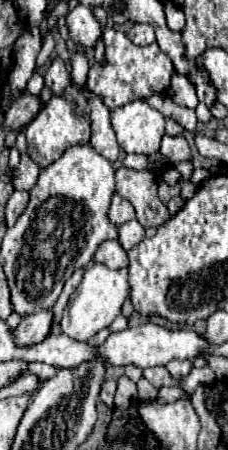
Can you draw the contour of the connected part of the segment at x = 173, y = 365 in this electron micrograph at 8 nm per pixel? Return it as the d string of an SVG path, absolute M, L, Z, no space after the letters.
M171 360L171 362L167 364L169 374L171 374L173 378L177 378L177 380L183 380L183 378L191 372L191 368L193 368L193 364L191 364L189 360Z

